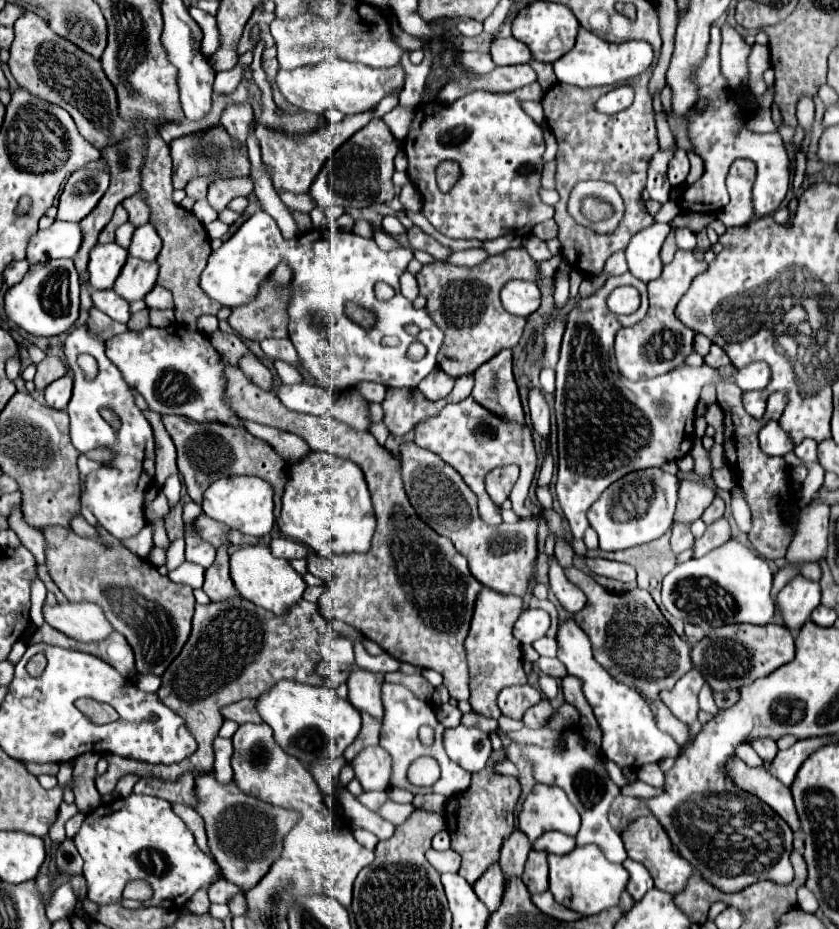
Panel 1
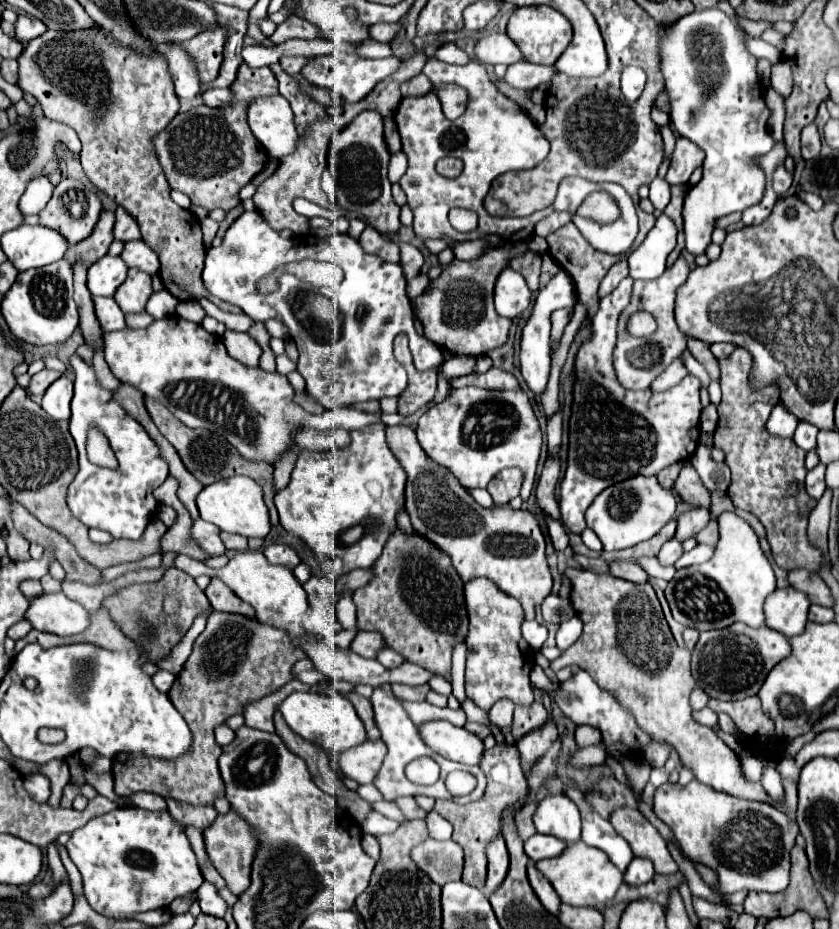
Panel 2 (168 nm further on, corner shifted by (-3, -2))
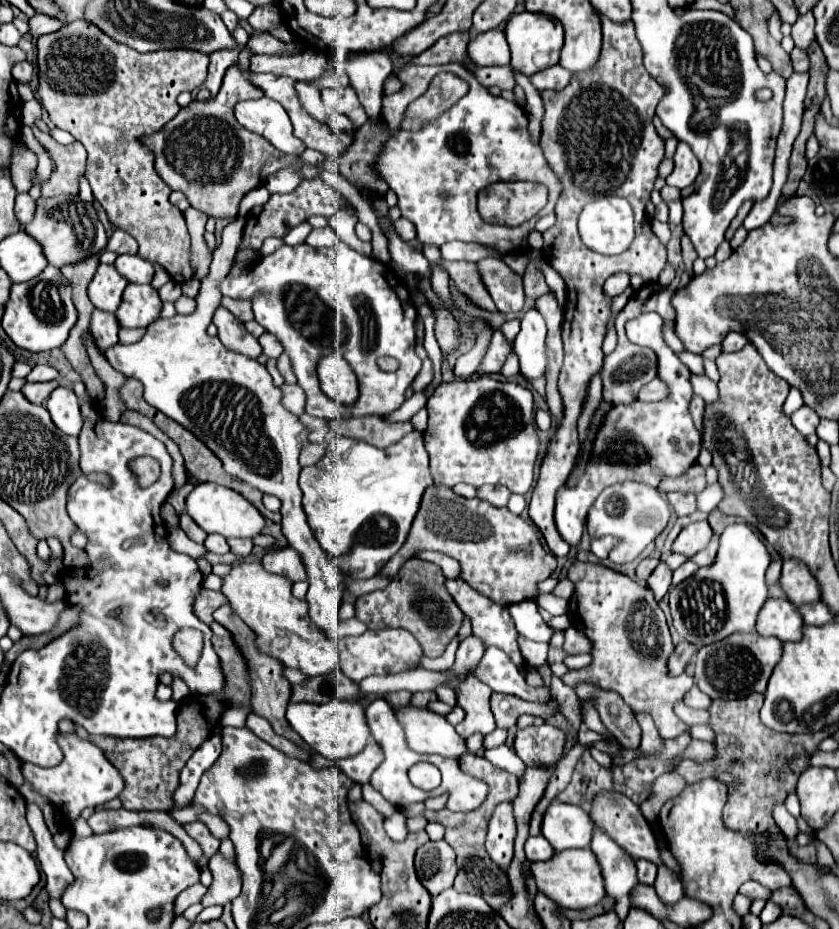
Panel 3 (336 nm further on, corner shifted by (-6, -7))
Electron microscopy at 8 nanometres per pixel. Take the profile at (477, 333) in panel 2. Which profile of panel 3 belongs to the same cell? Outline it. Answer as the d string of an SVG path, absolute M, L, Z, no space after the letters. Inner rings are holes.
M440 261L440 267L452 277L452 281L456 283L456 287L468 295L478 307L488 309L488 311L496 311L494 301L490 297L490 293L484 289L484 283L480 281L480 273L476 269L474 263L466 263L466 261Z

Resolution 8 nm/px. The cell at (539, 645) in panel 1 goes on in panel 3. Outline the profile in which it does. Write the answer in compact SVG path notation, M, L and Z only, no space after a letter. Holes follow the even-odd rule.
M570 655L564 659L564 663L568 665L568 669L582 669L592 661L590 655Z

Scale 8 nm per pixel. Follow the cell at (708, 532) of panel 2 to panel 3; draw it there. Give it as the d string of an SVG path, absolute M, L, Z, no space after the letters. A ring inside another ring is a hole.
M714 535L712 541L710 541L710 545L708 545L704 551L696 553L696 555L692 557L692 561L694 561L696 565L700 565L700 567L706 567L706 565L710 565L710 563L714 561L716 551L718 551L718 535Z

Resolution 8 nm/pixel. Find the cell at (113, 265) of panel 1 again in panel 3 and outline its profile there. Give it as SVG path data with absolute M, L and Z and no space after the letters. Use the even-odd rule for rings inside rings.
M100 263L94 273L94 279L88 285L88 297L96 309L114 313L122 303L122 293L126 285L128 281L120 277L114 265Z

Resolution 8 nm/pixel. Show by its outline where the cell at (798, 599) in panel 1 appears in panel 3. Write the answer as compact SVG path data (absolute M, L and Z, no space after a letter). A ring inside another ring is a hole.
M766 599L758 613L756 631L762 637L776 637L784 641L802 639L802 617L788 599Z

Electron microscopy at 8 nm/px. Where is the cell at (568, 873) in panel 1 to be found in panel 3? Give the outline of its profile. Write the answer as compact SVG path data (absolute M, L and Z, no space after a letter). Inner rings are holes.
M566 849L554 853L548 861L532 863L532 875L536 879L538 891L552 899L556 905L566 909L586 909L602 901L606 895L604 879L600 877L600 865L592 849Z

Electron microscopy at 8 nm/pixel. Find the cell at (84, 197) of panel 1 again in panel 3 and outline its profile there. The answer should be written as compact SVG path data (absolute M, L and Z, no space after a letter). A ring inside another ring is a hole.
M78 197L62 199L38 199L36 201L36 213L34 219L24 227L30 237L34 237L42 245L42 253L48 259L48 265L52 267L64 267L80 263L92 255L98 255L106 249L106 231L102 223L98 221L98 215L94 209L88 209L86 203L82 203Z

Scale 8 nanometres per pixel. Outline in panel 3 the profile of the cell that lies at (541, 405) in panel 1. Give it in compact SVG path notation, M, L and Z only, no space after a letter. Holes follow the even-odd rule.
M528 309L522 317L522 329L514 339L514 351L520 361L520 373L526 379L542 377L546 371L546 323L538 309Z

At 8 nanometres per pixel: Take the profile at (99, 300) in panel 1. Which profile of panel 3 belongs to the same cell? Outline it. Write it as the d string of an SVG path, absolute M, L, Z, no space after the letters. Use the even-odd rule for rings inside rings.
M100 309L92 311L90 335L92 335L100 353L104 353L108 347L118 343L118 329L120 329L120 325L118 325L114 313L106 313Z

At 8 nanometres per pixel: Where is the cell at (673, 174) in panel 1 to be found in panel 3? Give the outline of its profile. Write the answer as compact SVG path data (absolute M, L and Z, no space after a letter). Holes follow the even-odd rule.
M680 141L678 149L674 153L674 169L666 177L666 185L684 189L684 187L688 187L688 185L694 183L698 171L700 171L700 163L698 163L696 155L692 153L692 149L686 143Z

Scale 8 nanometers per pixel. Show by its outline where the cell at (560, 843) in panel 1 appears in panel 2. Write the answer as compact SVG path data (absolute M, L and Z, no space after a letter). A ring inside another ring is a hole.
M535 834L525 842L525 854L533 860L539 862L543 858L555 858L561 856L567 844L555 836L545 836L545 834Z

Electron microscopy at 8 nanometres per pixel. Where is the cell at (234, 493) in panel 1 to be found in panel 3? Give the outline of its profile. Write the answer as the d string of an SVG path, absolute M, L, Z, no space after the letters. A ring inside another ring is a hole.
M216 483L196 485L194 491L186 499L186 513L206 533L220 533L226 539L228 537L256 537L256 535L260 535L260 531L264 527L264 517L250 501L242 499L240 493L236 493L228 487L216 485Z

